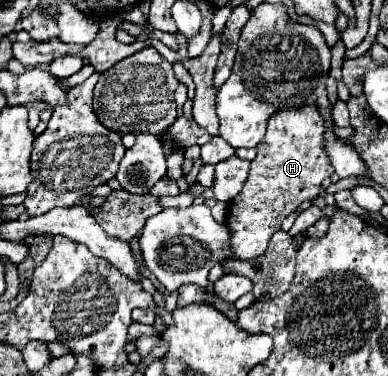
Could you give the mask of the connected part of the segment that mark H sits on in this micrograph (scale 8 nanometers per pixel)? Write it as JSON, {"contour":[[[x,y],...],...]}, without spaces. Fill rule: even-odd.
{"contour":[[[303,105],[297,109],[285,109],[271,115],[267,133],[263,141],[257,145],[259,155],[251,161],[249,179],[243,185],[243,191],[229,203],[229,215],[227,215],[227,227],[231,231],[231,249],[233,259],[255,259],[265,253],[269,239],[273,233],[281,227],[281,221],[291,215],[303,201],[311,201],[321,191],[321,181],[325,177],[331,177],[333,165],[329,163],[329,157],[325,155],[325,121],[317,107]]]}

